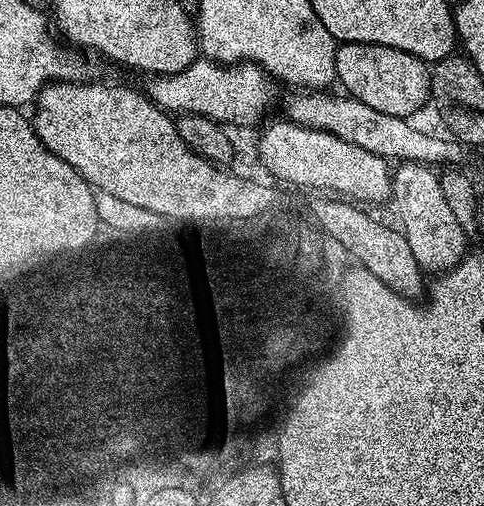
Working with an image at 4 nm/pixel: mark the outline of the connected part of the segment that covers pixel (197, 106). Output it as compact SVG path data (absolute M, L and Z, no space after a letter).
M198 57L187 69L174 75L159 75L148 80L147 94L162 111L166 113L184 113L201 115L205 119L213 119L216 123L230 125L234 128L251 127L260 124L265 119L265 110L273 103L274 80L270 78L264 66L261 65L218 65L211 59Z

